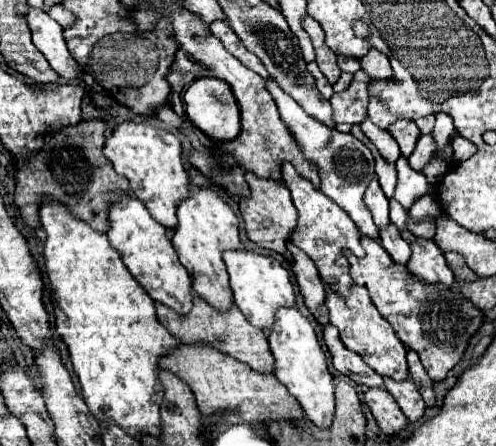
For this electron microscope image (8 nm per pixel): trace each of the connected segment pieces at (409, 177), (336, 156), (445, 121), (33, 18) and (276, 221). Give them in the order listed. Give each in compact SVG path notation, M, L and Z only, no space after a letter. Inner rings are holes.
M400 157L396 161L396 171L398 171L398 185L396 185L396 193L394 193L394 199L404 207L404 209L410 209L412 203L426 195L430 191L430 185L426 181L426 177L420 173L420 171L414 171L410 165L408 165L408 159Z
M268 81L266 83L270 95L274 97L278 109L280 109L280 115L282 115L282 121L288 123L294 139L298 141L300 149L304 151L306 159L316 163L318 169L320 169L320 181L322 181L322 193L328 195L334 203L338 203L348 215L350 219L354 221L354 225L358 227L358 231L364 235L364 237L370 237L374 241L378 241L378 227L374 225L374 221L370 221L370 211L366 209L364 201L362 201L362 195L368 187L368 183L376 177L374 173L374 157L370 153L370 149L358 141L356 137L352 137L350 133L340 133L332 127L326 127L322 125L320 121L314 121L310 115L304 113L304 109L300 109L300 105L290 97L286 95L278 83L274 81Z
M437 113L435 115L434 131L432 131L436 143L436 152L445 149L450 135L454 132L455 128L454 123L452 123L452 117L446 115L446 113Z
M30 9L26 21L32 31L32 43L44 53L50 67L56 69L56 73L60 73L64 79L78 79L82 69L66 49L62 27L42 9Z
M246 173L246 181L250 185L252 195L248 199L240 201L240 213L242 213L244 225L246 225L248 239L264 249L272 249L272 251L284 255L292 263L292 255L288 253L286 243L290 241L290 233L294 233L294 229L296 229L296 209L290 199L288 187L282 183L276 183L272 179L260 179L254 173Z

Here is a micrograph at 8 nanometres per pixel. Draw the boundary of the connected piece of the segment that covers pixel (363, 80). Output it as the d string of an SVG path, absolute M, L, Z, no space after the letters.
M362 69L354 73L352 85L342 91L332 95L332 117L336 123L362 123L366 119L366 105L370 101L368 95L368 85L372 77L364 73Z

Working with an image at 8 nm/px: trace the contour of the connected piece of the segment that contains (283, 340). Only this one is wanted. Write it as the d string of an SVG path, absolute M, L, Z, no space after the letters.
M278 309L276 323L268 333L268 341L276 359L276 379L296 397L306 417L316 427L328 429L334 417L334 383L328 371L326 355L310 321L298 309Z

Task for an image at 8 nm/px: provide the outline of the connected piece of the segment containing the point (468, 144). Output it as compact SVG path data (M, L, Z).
M460 135L452 141L452 147L454 147L454 161L456 163L462 163L462 161L470 159L476 153L476 145L472 141L460 137Z

